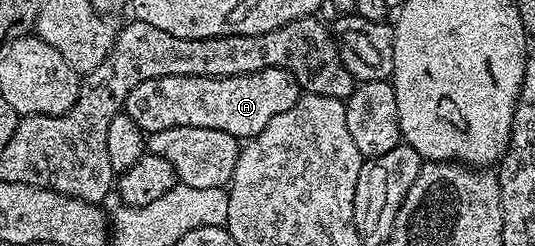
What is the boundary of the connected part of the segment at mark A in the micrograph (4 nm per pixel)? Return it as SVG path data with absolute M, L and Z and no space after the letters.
M284 69L236 77L158 77L145 79L129 91L125 112L147 135L169 127L213 127L213 131L229 131L234 137L250 139L265 131L269 119L289 111L300 95L297 79Z

